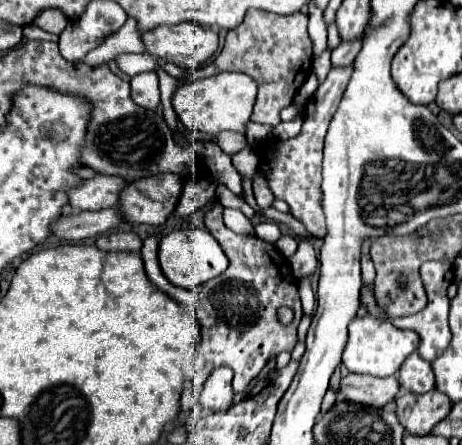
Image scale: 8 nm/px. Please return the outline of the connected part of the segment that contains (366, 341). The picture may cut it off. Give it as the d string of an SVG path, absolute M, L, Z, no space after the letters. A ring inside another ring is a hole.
M370 314L356 316L350 322L348 330L350 330L350 340L342 354L342 362L348 368L348 372L372 374L372 376L392 376L398 372L404 358L418 348L418 334L414 334L412 330L400 330L392 326L390 322L382 322Z

